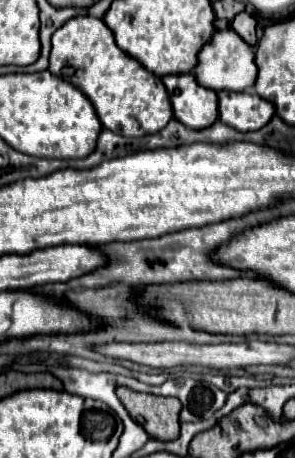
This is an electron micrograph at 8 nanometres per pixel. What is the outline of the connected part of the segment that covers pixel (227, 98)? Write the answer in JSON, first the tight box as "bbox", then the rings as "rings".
{"bbox":[219,91,273,131],"rings":[[[219,91],[219,121],[237,131],[257,131],[271,121],[273,113],[273,103],[255,93]]]}

